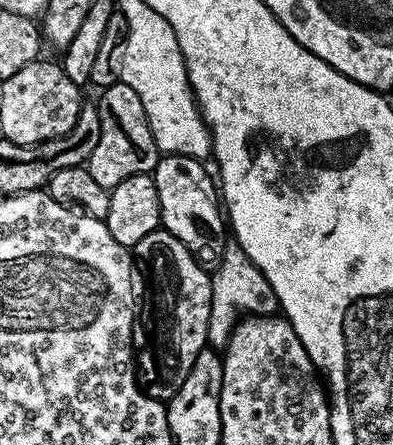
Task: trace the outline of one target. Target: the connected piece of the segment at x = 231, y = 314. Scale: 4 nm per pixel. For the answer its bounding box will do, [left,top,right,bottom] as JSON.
[207,241,279,349]

